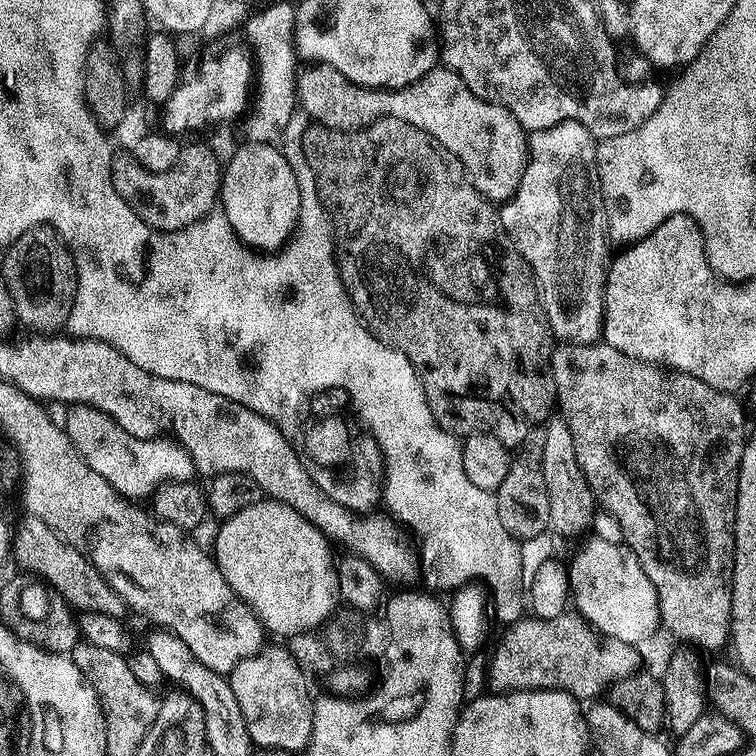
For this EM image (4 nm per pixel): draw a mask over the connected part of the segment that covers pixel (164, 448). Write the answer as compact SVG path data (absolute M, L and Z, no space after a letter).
M74 404L67 409L68 424L66 431L68 439L84 456L84 461L95 472L104 472L104 463L112 456L112 468L121 472L120 480L115 481L119 492L129 498L140 498L143 492L155 493L161 484L192 480L197 475L190 454L181 444L171 438L155 440L139 440L123 432L120 427L102 410L91 408L88 404Z

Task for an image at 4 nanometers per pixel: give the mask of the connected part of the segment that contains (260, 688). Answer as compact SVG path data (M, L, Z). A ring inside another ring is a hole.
M265 646L259 654L242 661L227 677L242 710L248 733L257 749L303 753L310 742L314 722L314 691L296 656L288 648Z

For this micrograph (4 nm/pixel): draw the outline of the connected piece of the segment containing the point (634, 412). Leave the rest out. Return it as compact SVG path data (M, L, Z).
M597 342L595 344L557 343L552 350L552 377L556 383L556 398L559 415L568 424L574 438L574 450L584 472L586 482L592 487L599 507L604 508L616 519L620 527L623 543L628 545L642 562L646 578L654 582L660 606L660 622L669 628L680 640L696 642L702 648L720 648L729 643L732 635L732 571L734 570L734 530L736 529L736 499L738 498L738 478L742 466L742 454L746 443L744 428L745 405L736 401L737 397L730 392L720 392L714 386L706 386L698 378L688 376L659 364L647 364L641 360L614 350L614 346Z

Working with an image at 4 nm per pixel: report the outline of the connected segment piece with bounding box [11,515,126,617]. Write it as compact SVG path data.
M25 515L23 519L24 521L20 525L15 525L12 537L11 555L14 560L17 560L26 571L33 572L36 575L33 577L39 578L41 581L47 582L52 588L55 588L63 600L68 601L73 609L79 610L81 613L104 612L108 616L119 617L125 615L126 605L124 599L113 590L110 582L106 582L104 575L88 561L87 556L79 548L75 548L68 540L63 540L54 529L46 526L44 520L39 520L30 515Z

